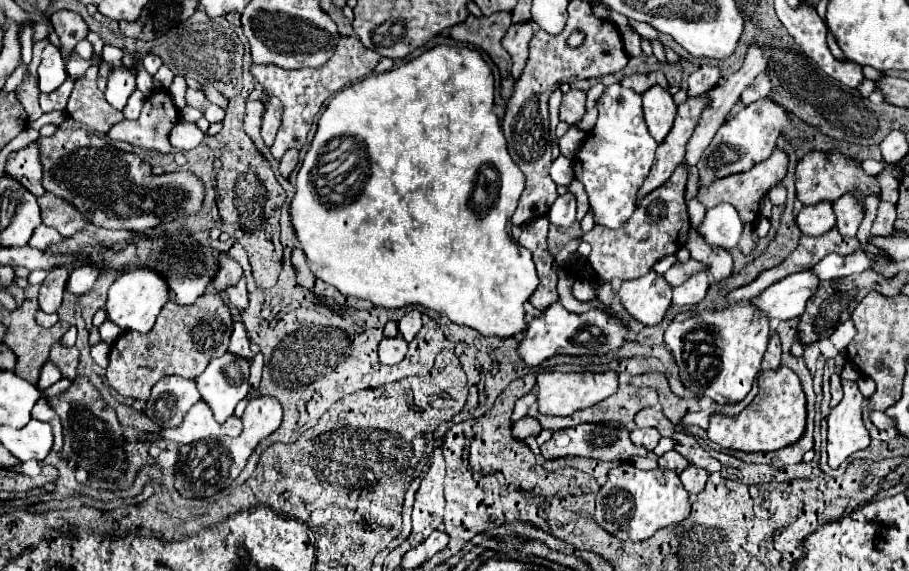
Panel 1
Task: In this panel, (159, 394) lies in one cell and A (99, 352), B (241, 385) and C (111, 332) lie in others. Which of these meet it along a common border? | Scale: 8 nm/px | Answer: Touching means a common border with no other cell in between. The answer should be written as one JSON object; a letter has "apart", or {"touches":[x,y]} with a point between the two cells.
{"A":"apart","B":{"touches":[197,389]},"C":"apart"}

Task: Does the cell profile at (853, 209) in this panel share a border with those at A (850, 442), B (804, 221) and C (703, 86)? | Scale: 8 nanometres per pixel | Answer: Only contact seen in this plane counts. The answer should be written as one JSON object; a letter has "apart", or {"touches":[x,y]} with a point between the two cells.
{"A":"apart","B":{"touches":[834,214]},"C":"apart"}

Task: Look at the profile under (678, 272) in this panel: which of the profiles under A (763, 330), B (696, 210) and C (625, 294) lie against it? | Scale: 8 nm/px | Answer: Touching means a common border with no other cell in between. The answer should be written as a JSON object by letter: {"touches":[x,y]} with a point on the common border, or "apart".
{"A":"apart","B":"apart","C":{"touches":[667,282]}}

